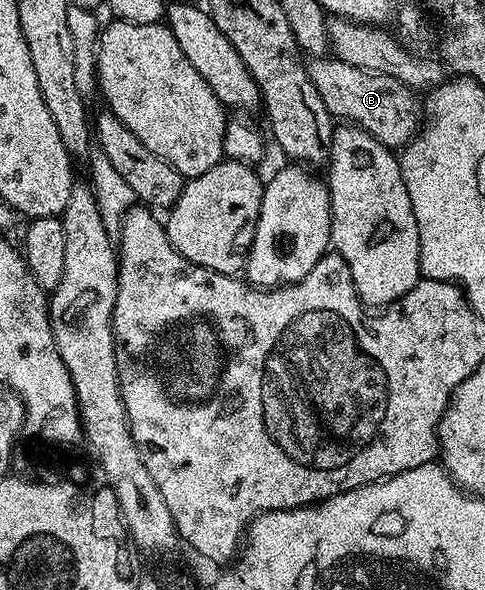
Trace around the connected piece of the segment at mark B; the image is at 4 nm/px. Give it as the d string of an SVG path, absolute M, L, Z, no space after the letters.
M316 56L307 63L310 80L318 88L318 96L322 96L322 104L332 113L333 119L344 124L361 126L374 140L378 140L383 146L389 148L403 148L416 137L422 126L422 102L417 91L400 83L391 75L376 74L356 68L352 64L344 63L335 56Z

